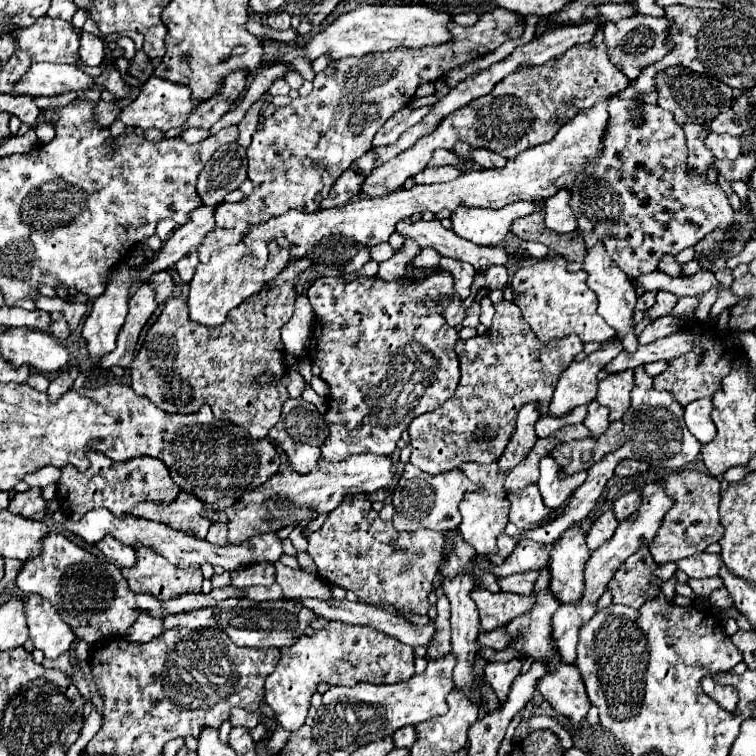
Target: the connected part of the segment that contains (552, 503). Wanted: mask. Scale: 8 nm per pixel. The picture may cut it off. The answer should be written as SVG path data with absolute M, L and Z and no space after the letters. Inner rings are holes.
M542 458L540 460L538 488L540 488L542 500L548 508L562 508L568 502L570 492L576 490L586 480L584 470L578 472L578 474L566 476L566 478L560 478L559 472L560 466L556 462L552 462L552 458Z

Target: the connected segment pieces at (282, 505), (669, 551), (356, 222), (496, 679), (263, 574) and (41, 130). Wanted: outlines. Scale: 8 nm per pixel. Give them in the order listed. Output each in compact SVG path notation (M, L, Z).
M358 454L348 456L348 460L342 462L330 462L320 458L318 464L308 474L298 474L294 470L282 470L274 474L268 484L246 492L240 500L244 508L236 512L234 508L226 508L228 514L228 540L230 544L240 544L256 534L264 532L276 532L280 528L286 528L290 524L300 524L304 520L310 520L314 516L332 512L344 496L348 494L368 494L376 492L380 488L386 488L388 482L394 478L394 472L390 468L394 462L390 456L376 456L376 454Z
M680 470L660 478L666 492L676 500L658 534L650 542L650 552L658 564L676 562L680 558L692 556L696 552L704 552L706 546L718 542L724 534L724 528L718 518L718 502L720 502L720 482L698 470Z
M608 100L594 104L592 108L580 110L578 116L568 120L558 134L546 142L538 144L536 148L528 148L516 156L516 160L508 160L502 168L490 168L490 170L468 170L456 180L450 182L436 182L436 184L424 184L414 186L410 190L398 190L382 198L360 198L358 202L350 202L344 208L332 208L332 210L318 210L312 214L304 212L284 212L280 216L274 216L262 226L252 228L242 240L246 248L254 248L250 256L244 256L242 262L254 262L256 268L266 266L268 256L268 242L272 238L278 240L278 248L284 248L290 252L292 258L306 256L324 236L332 234L344 234L354 238L356 242L364 246L376 246L380 242L388 242L388 238L394 234L394 226L402 218L410 218L416 212L440 212L440 210L456 210L458 206L470 206L470 208L502 208L506 204L518 202L518 200L546 200L548 196L554 196L560 188L568 188L576 174L584 168L586 158L596 158L600 154L600 138L604 134L604 128L608 124Z
M512 660L512 662L488 662L486 670L484 670L484 680L488 680L490 688L494 690L496 698L500 702L506 700L508 690L514 682L514 678L520 674L522 662L520 660Z
M268 562L254 564L254 566L250 566L250 568L232 572L232 584L238 586L238 588L270 586L270 584L274 584L274 578L276 578L274 564L268 564Z
M43 123L39 124L35 127L36 136L38 138L38 142L42 144L47 144L50 142L55 136L55 129L52 125Z

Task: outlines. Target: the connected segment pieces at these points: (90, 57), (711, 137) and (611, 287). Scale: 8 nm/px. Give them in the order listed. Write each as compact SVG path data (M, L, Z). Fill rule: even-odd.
M82 32L80 40L80 62L84 66L100 66L104 60L104 42L98 36L92 36L88 32Z
M710 132L706 138L706 146L712 150L714 158L720 158L720 160L724 158L734 160L736 156L742 156L742 142L738 136Z
M596 244L594 248L588 250L588 256L584 260L584 270L588 272L588 286L590 286L590 290L594 290L596 296L598 296L598 312L600 312L600 316L608 322L610 328L616 330L616 336L622 340L624 350L628 354L634 354L636 348L638 348L638 336L634 332L636 292L632 288L632 282L616 266L616 262L612 262L612 258L608 256L608 252L604 252L604 248L600 244Z

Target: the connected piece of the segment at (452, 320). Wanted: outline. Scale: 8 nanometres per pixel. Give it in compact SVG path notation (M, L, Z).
M460 296L444 298L444 300L442 300L442 304L444 304L444 310L446 310L446 322L448 322L448 324L452 324L454 328L456 328L456 326L460 326L460 322L462 322L462 318L464 318L464 314L466 314L466 308L462 306Z

